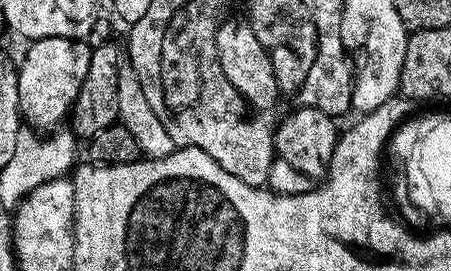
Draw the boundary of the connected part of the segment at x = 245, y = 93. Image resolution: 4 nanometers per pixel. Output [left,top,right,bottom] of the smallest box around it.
[126,21,354,187]

